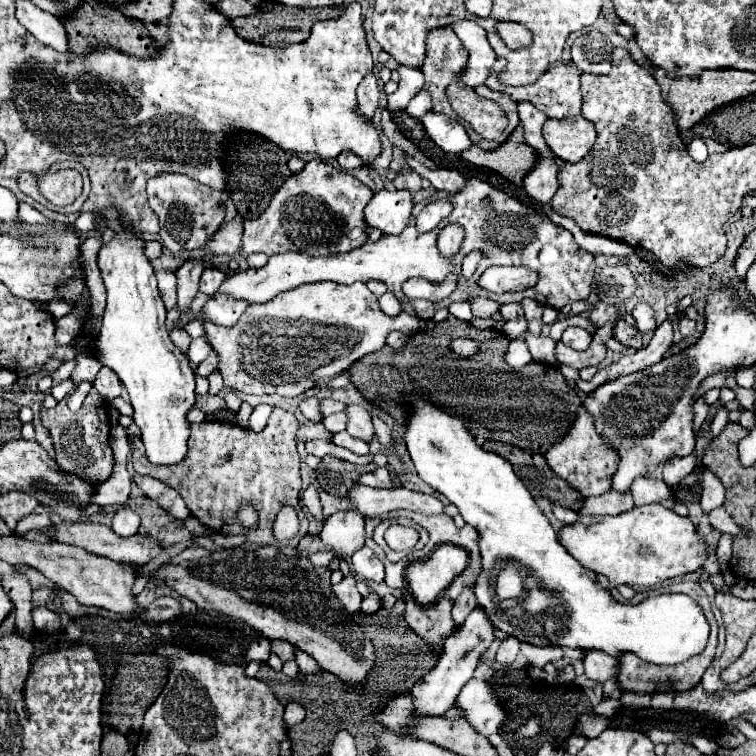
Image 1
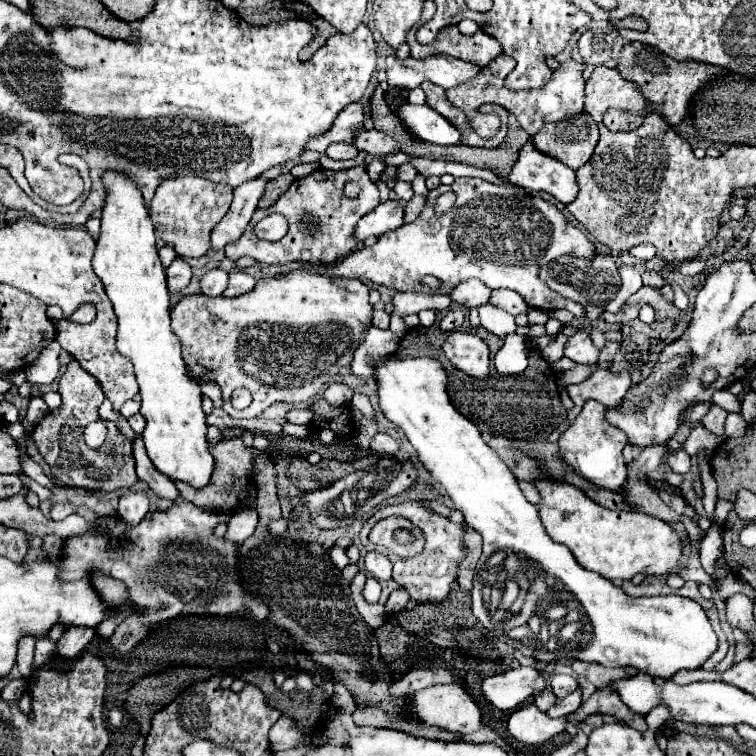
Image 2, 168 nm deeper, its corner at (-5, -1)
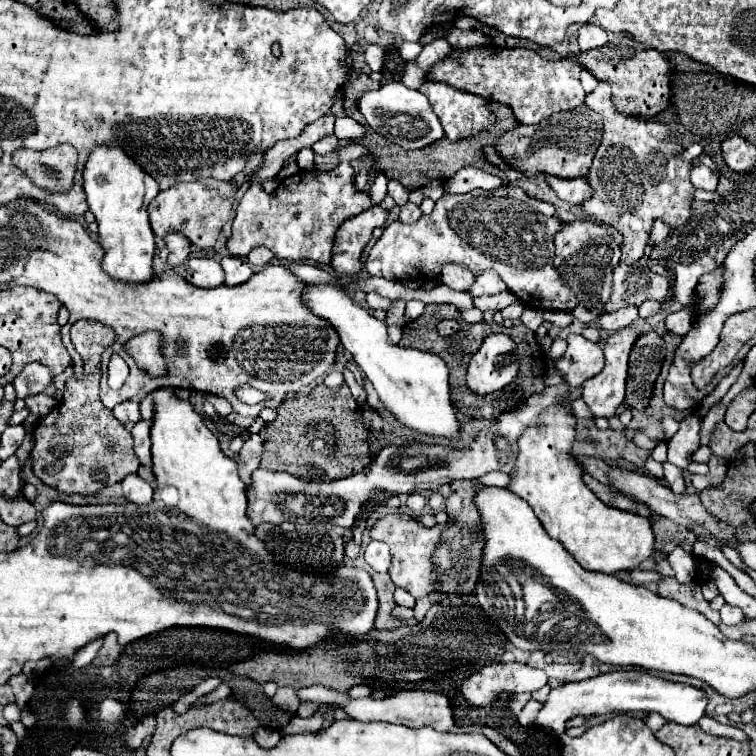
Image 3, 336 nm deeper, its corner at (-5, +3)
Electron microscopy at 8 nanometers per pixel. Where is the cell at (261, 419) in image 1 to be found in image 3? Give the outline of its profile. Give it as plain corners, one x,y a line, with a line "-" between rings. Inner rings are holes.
250,435
250,439
244,443
242,451
240,451
240,459
246,463
246,465
240,465
238,471
240,471
240,477
242,481
246,483
246,489
252,485
252,471
260,465
260,455
262,455
262,437
260,435

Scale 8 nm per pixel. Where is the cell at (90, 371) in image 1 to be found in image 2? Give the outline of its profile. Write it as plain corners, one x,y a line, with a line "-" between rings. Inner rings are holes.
72,361
66,369
66,373
60,377
60,389
62,405
56,411
50,411
32,433
32,439
44,457
44,461
52,469
52,477
62,481
68,487
80,487
90,491
114,491
114,489
128,489
132,487
138,477
134,473
134,457
132,457
132,441
124,437
112,421
106,421
108,435
100,449
90,449
84,443
84,427
90,421
98,421
98,409
104,401
104,395
100,393
100,385
96,385
96,379
80,369
76,361

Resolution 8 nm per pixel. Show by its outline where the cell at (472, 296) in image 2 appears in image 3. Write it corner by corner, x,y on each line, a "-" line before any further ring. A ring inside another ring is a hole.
446,265
440,275
440,283
448,285
454,291
470,291
474,279
476,277
468,269
462,269
460,265

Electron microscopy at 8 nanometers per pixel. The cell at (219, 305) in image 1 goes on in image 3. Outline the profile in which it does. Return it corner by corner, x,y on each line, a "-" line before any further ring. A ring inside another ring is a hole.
222,257
220,265
222,265
224,273
226,273
226,285
228,287
246,283
252,277
252,273
254,273
252,267
240,257

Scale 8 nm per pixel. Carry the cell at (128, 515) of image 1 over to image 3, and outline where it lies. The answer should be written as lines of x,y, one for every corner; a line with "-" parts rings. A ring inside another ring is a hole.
128,475
122,481
122,489
124,489
126,501
130,501
134,505
148,505
152,501
152,493
154,493
152,487
138,475

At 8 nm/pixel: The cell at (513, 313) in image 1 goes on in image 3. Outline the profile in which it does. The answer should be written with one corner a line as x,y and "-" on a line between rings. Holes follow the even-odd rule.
486,271
482,275
476,277
476,283
472,285
474,289
470,289
470,293
474,297
480,297
480,295
494,295
494,293
500,293
500,291
506,291
506,283
494,273
494,271

